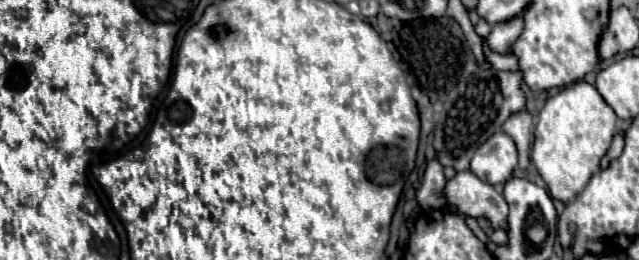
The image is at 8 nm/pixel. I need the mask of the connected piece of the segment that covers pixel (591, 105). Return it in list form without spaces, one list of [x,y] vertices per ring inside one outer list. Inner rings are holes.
[[[577,81],[547,99],[545,107],[537,117],[531,161],[535,163],[545,185],[549,187],[553,199],[567,203],[585,189],[589,177],[593,175],[593,171],[599,169],[599,161],[613,141],[615,129],[615,111],[587,81]]]

